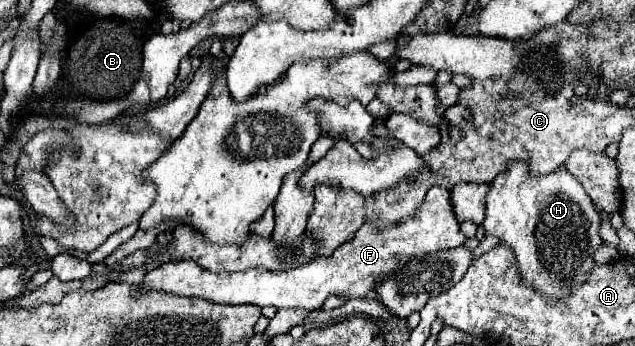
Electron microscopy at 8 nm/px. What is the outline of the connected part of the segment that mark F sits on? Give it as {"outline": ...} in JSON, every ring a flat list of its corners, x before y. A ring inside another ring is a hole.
{"outline":[[430,188,420,210,412,216,406,218,404,222,398,222,394,226,388,226,384,230,376,230,374,222,364,222,362,228,354,234,354,238,342,246,338,246,332,256,318,256,312,262,292,268,288,272,270,272,266,268,248,268,244,272,210,272,202,266,198,266,196,262,190,260,180,260,180,262,166,262,154,270,150,270,144,278,144,290,162,290,162,292,170,292,176,296,196,296,196,298,204,298,204,300,212,300,216,304,254,304,254,306,274,306,274,308,306,308,306,310,318,310,322,308,324,300,330,294,344,294,348,298,376,298,374,294,374,284,378,278,384,278,388,272,392,272,394,268,402,268,404,262,408,262,412,256,422,256,422,254,430,254,436,250,444,250,444,248,456,248,462,246,466,242,464,234,460,232,460,224,452,212,452,204,450,204,450,192,446,188]]}

